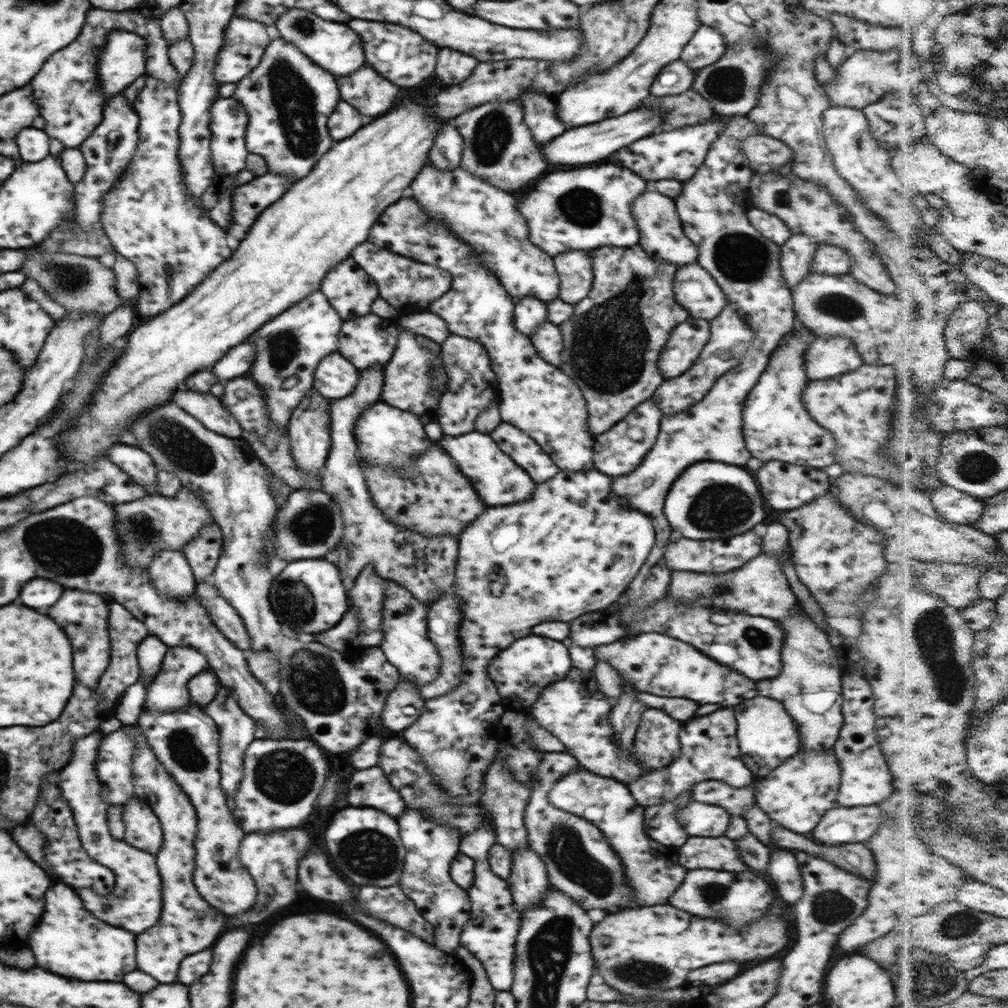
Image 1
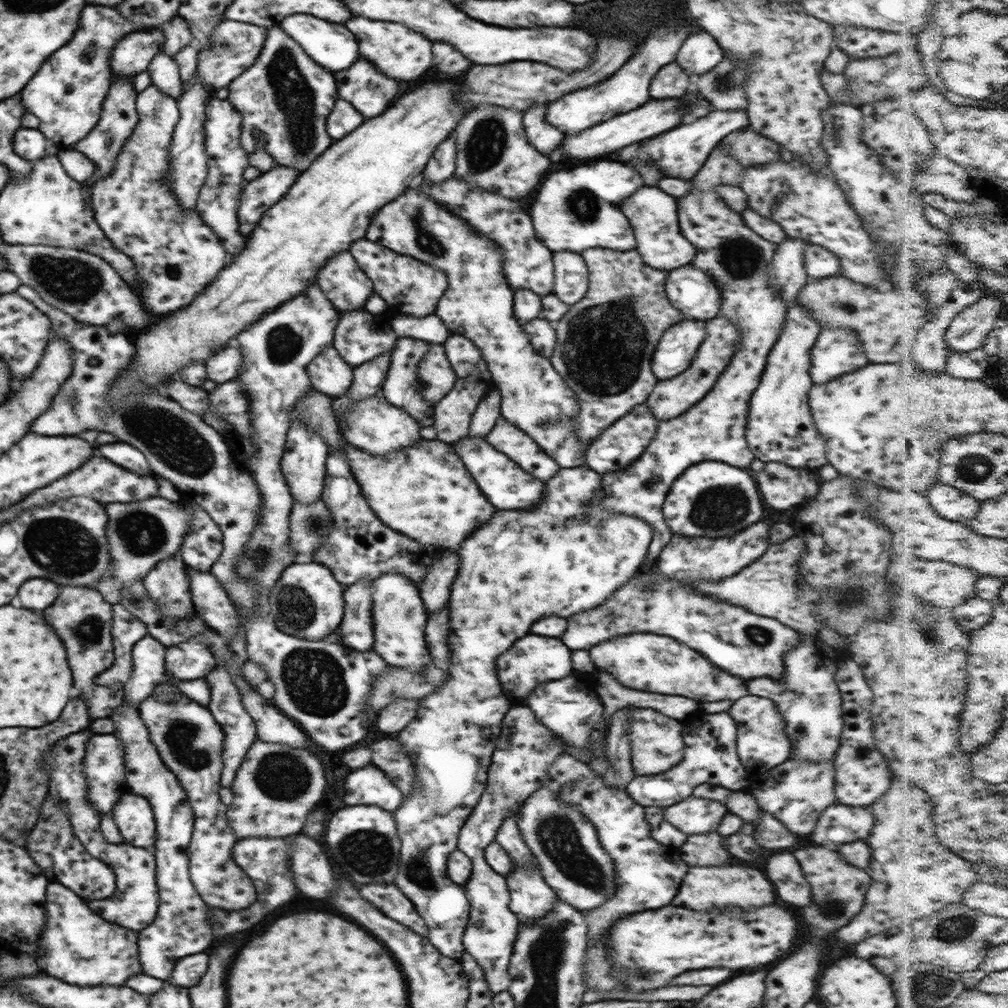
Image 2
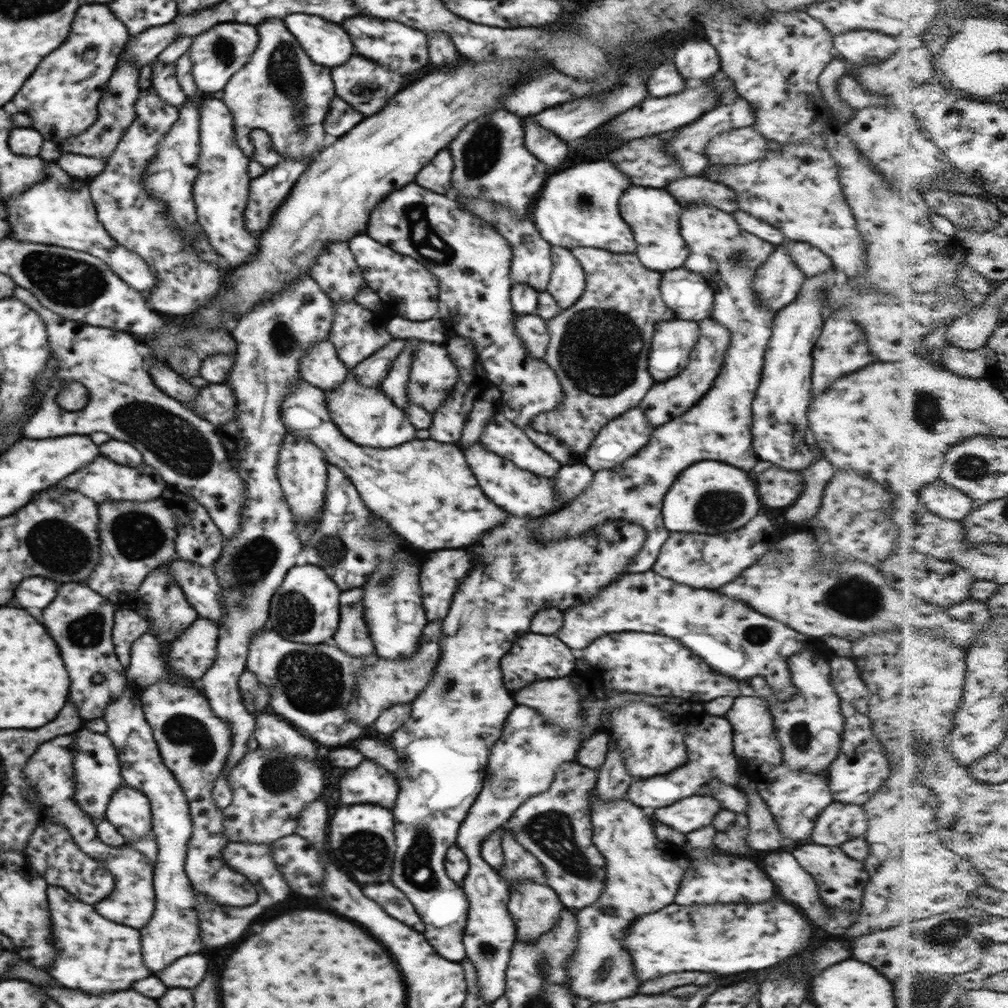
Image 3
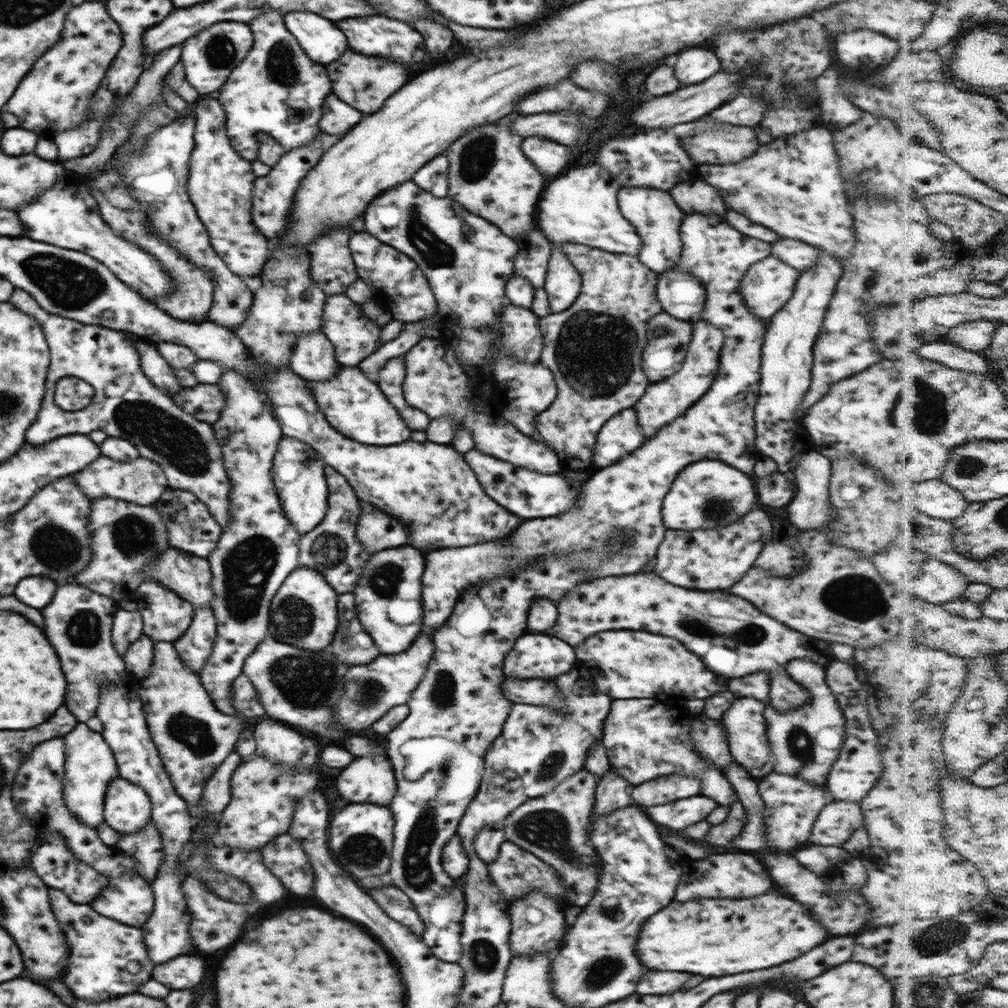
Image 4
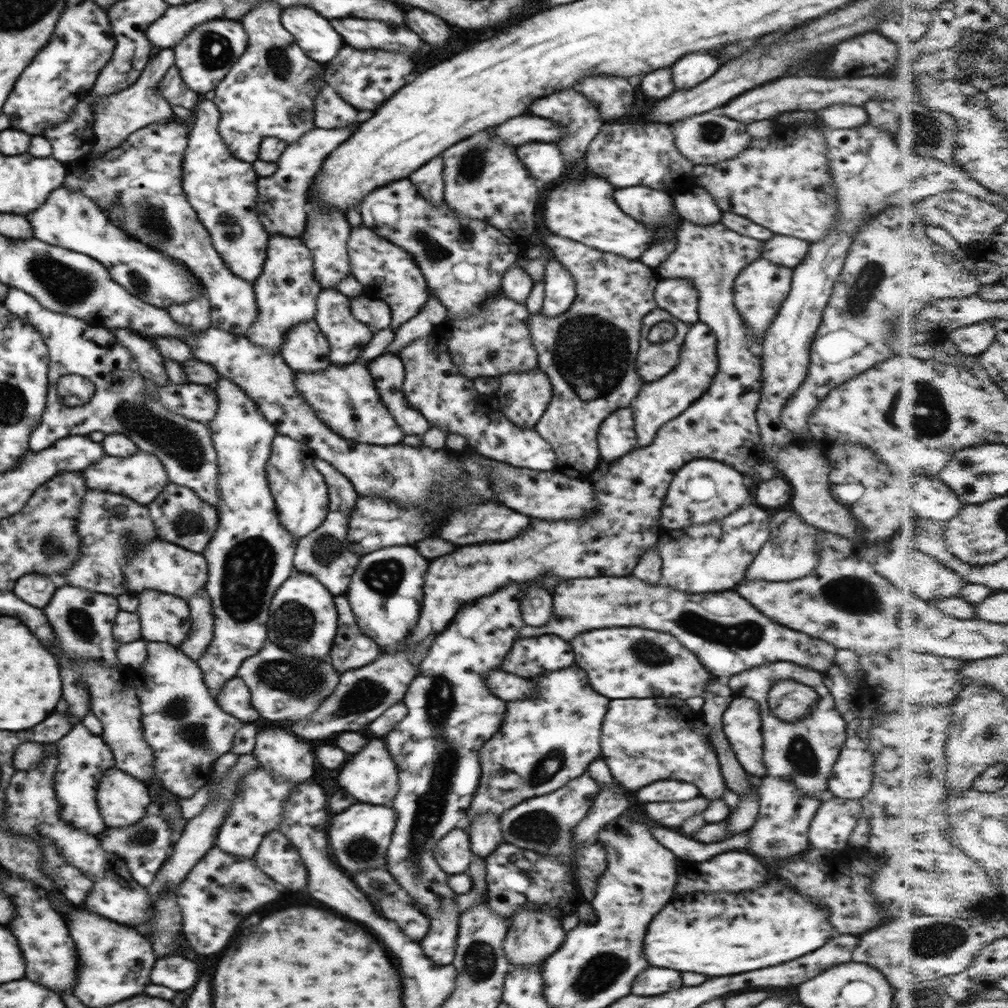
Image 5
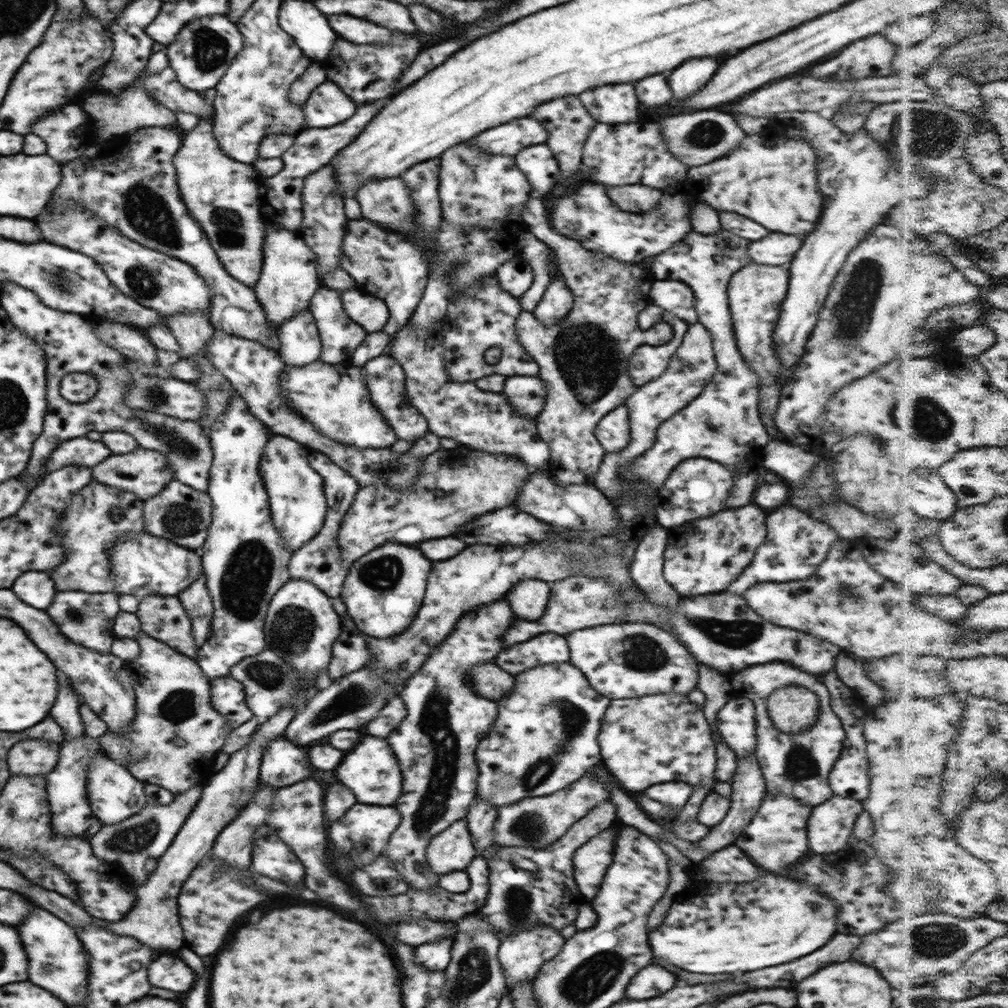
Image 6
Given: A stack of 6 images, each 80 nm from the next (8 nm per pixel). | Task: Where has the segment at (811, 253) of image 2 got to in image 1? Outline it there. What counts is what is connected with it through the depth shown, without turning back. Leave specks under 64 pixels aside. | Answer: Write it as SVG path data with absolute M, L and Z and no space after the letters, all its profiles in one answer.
M820 244L810 263L810 272L818 274L849 274L851 258L849 254L837 246Z

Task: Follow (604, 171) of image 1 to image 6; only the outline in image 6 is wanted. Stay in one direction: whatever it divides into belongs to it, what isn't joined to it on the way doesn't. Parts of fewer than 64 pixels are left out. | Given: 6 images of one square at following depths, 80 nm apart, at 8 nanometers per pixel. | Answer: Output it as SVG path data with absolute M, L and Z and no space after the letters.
M584 184L576 194L564 196L554 200L554 206L549 210L550 225L556 232L568 238L577 240L584 248L590 251L600 252L601 254L611 256L616 260L628 263L640 263L649 256L656 256L665 250L672 248L680 240L684 240L689 235L691 222L691 202L686 198L686 194L680 194L676 190L682 190L681 184L666 187L662 190L662 200L656 208L645 213L624 212L610 201L606 196L607 186L600 184Z

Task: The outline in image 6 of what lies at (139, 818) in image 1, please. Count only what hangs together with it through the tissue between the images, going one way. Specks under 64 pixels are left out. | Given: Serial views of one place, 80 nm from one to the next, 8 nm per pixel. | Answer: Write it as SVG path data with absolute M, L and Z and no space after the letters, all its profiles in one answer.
M96 753L87 764L87 795L92 812L103 824L116 824L138 814L146 806L144 783L134 778L127 768L102 753Z

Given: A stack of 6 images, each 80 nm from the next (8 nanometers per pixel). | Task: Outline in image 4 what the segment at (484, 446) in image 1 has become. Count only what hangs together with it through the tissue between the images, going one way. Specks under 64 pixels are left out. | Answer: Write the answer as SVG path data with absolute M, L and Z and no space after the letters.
M472 449L463 453L465 462L475 473L485 493L500 502L506 510L521 519L550 518L564 514L575 508L576 501L583 487L583 482L567 479L561 472L556 474L536 473L526 468L513 466L511 463L490 457L479 450Z

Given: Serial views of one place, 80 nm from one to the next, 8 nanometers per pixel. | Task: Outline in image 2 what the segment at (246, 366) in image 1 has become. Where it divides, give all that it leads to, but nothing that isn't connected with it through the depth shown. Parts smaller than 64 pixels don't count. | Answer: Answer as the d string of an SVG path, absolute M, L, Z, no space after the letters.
M234 343L232 348L224 348L214 353L214 356L210 356L204 362L207 378L217 384L236 379L242 359L243 354L238 345Z

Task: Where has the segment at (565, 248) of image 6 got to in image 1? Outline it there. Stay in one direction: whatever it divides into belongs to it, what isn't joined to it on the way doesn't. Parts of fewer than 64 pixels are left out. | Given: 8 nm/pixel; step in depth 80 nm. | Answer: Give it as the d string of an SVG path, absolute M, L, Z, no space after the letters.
M639 244L623 249L616 246L600 247L599 249L592 249L590 254L594 275L592 288L586 298L583 298L578 304L574 305L574 312L570 315L570 318L559 324L564 343L559 369L572 378L576 386L579 386L579 389L582 391L584 401L586 401L586 409L588 409L588 429L590 429L590 433L596 438L598 435L611 430L613 425L616 425L628 414L631 414L642 402L653 398L654 392L656 392L656 389L665 379L657 366L660 351L667 344L672 329L681 322L686 321L690 316L689 312L676 302L672 288L673 278L675 277L678 265L651 258L651 255L646 254L643 247Z

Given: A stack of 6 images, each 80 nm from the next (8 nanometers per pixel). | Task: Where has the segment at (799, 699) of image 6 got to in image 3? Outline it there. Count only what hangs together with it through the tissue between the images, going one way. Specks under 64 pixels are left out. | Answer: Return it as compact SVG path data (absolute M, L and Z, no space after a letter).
M654 571L626 573L603 586L591 601L566 609L564 624L556 636L570 648L586 648L603 634L641 632L675 638L716 670L738 680L764 674L778 700L789 700L797 688L788 672L788 658L800 650L814 650L816 640L798 634L778 620L758 614L745 602L678 584Z

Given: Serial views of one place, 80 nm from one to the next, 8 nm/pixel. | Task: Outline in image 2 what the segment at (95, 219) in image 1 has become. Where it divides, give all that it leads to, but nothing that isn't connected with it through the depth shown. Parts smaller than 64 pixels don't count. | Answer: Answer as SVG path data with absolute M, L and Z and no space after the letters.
M118 79L111 81L111 85L101 106L99 121L96 126L81 138L78 142L71 144L68 148L81 152L86 158L89 158L95 165L96 170L93 176L83 183L82 192L86 202L91 206L92 190L97 180L108 176L115 165L117 156L123 152L123 148L130 138L133 128L138 122L138 113L136 108L137 93L132 86L130 79Z

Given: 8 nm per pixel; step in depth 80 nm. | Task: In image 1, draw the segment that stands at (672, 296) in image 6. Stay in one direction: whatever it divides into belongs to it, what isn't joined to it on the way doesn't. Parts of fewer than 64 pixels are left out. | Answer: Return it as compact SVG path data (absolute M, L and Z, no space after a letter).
M697 262L678 266L673 278L672 288L676 302L689 312L689 316L711 321L727 305L724 291L718 286L716 279Z

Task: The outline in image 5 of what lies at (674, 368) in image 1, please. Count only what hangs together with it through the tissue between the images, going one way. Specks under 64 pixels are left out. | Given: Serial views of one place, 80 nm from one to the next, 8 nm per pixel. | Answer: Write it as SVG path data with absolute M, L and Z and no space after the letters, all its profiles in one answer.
M656 308L644 316L642 321L643 337L640 350L636 355L637 373L644 383L654 382L667 375L676 366L679 359L681 346L688 329L693 323L685 323L672 316L667 310Z

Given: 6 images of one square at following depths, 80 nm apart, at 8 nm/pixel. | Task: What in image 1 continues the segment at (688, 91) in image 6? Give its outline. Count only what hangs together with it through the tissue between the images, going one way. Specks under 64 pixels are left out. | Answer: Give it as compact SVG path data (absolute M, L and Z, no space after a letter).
M702 25L684 46L680 61L696 72L716 63L724 55L726 48L719 30Z

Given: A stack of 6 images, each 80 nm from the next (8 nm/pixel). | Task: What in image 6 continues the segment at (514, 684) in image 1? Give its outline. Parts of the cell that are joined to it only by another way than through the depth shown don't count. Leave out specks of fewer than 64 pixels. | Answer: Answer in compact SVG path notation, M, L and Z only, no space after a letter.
M540 634L532 640L507 647L500 651L496 664L508 674L516 676L538 664L556 664L556 662L569 662L569 646L564 636L558 634Z

